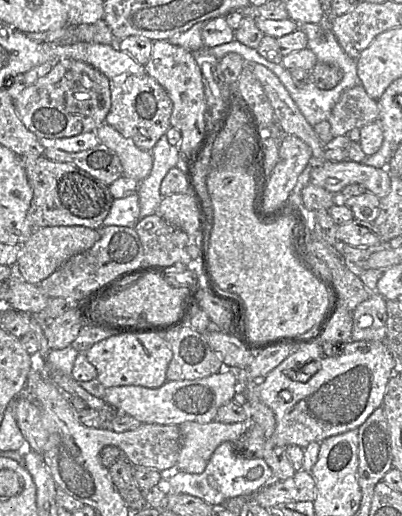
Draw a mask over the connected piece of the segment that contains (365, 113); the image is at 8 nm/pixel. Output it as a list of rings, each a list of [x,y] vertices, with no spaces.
[[[362,85],[344,91],[332,109],[328,122],[334,137],[345,136],[354,128],[378,120],[379,107],[376,100],[366,93]]]

